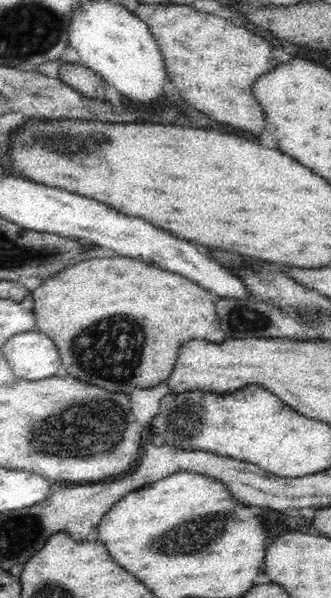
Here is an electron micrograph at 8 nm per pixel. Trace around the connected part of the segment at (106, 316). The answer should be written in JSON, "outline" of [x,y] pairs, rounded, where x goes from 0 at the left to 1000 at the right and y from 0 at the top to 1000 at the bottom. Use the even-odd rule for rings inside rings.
{"outline":[[[272,431],[148,463],[94,487],[109,552],[154,564],[178,585],[199,625],[302,642],[332,656],[393,659],[411,649],[477,645],[532,602],[532,582],[562,569],[677,570],[680,555],[650,520],[650,497],[559,462],[508,455],[414,431]]]}

